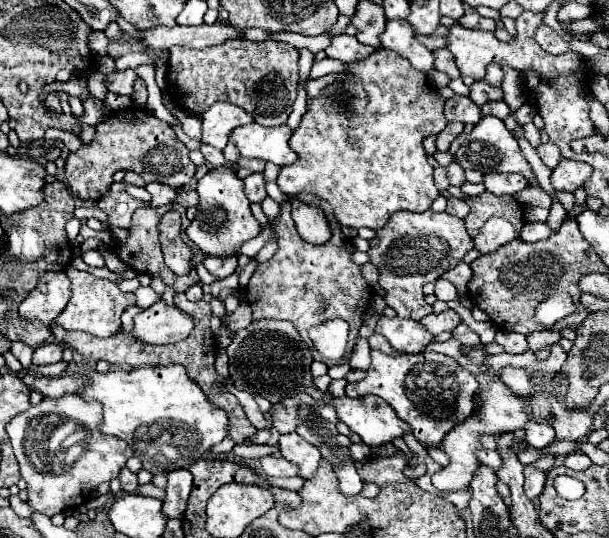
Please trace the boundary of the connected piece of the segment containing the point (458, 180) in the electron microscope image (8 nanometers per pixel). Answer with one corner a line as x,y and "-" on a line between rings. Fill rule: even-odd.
456,160
446,166
446,176
448,176
448,180
450,180
452,186
460,186
462,182
466,182
464,170
462,170
462,166
460,166

